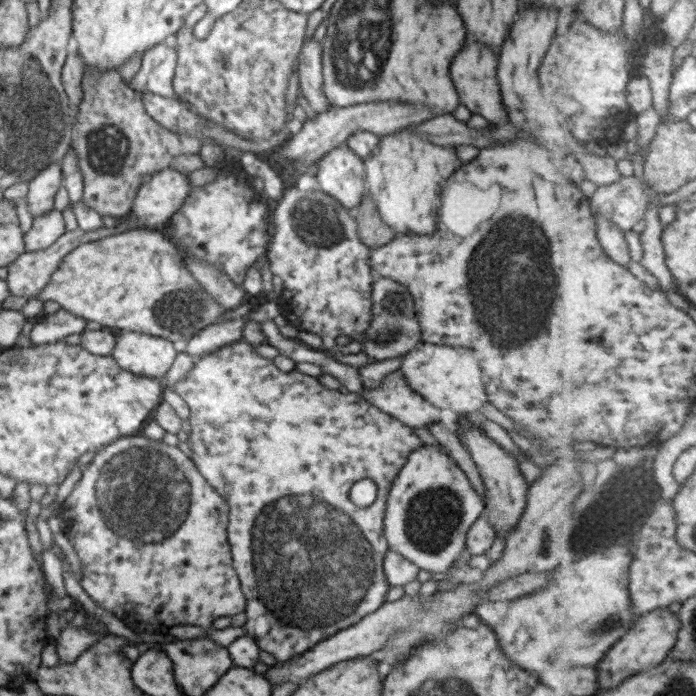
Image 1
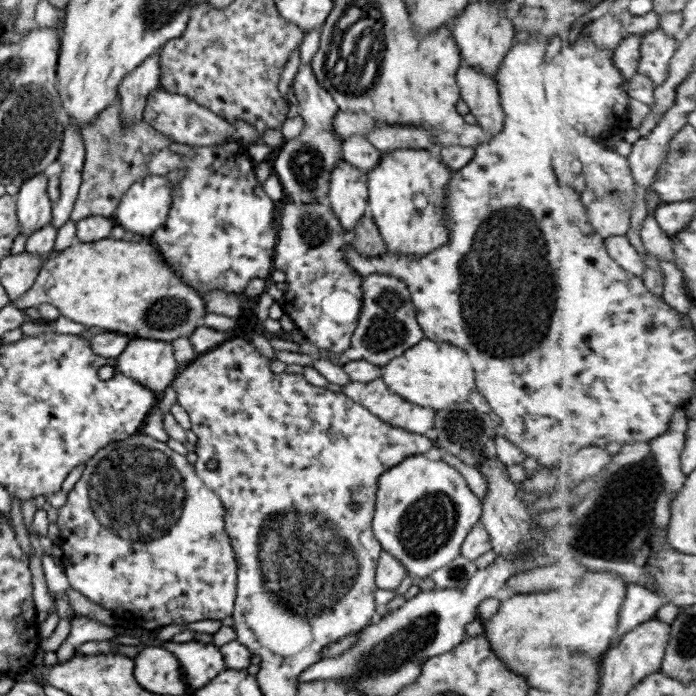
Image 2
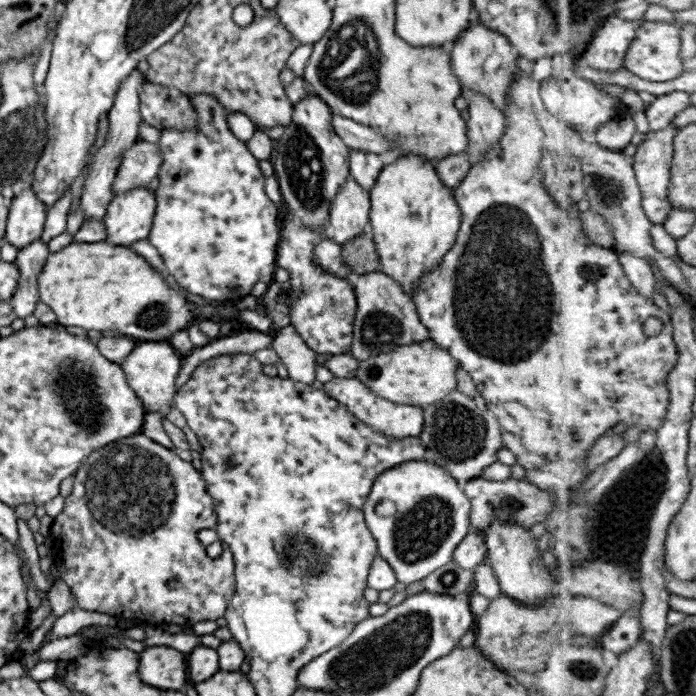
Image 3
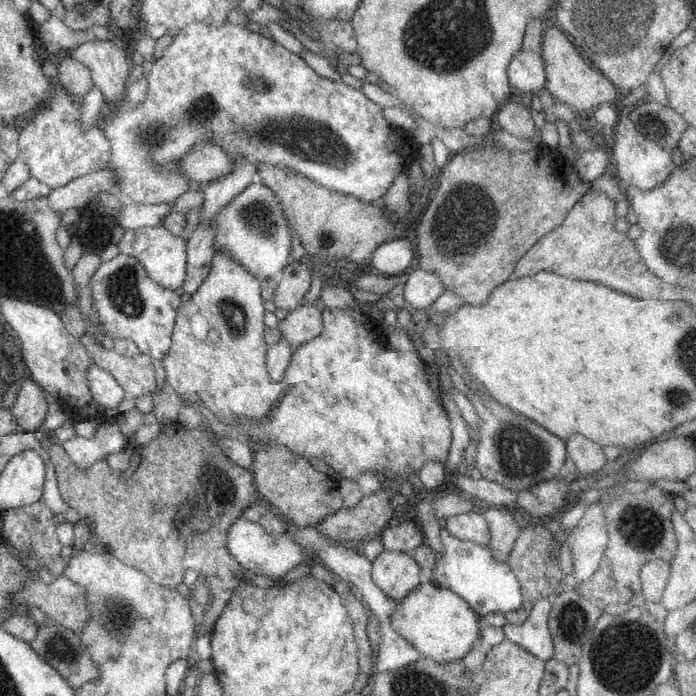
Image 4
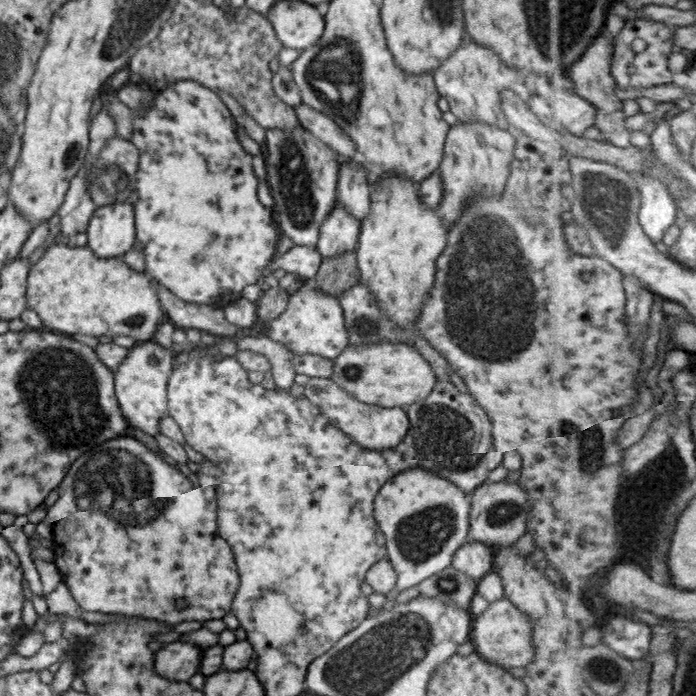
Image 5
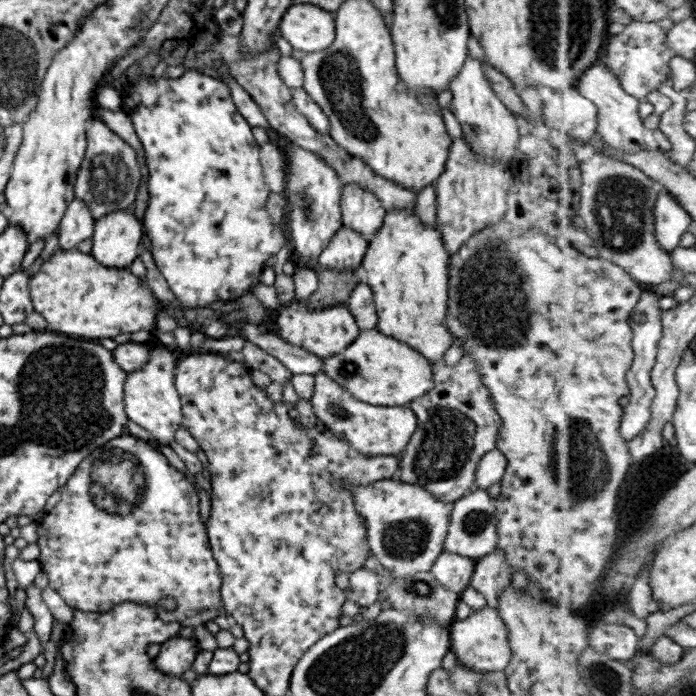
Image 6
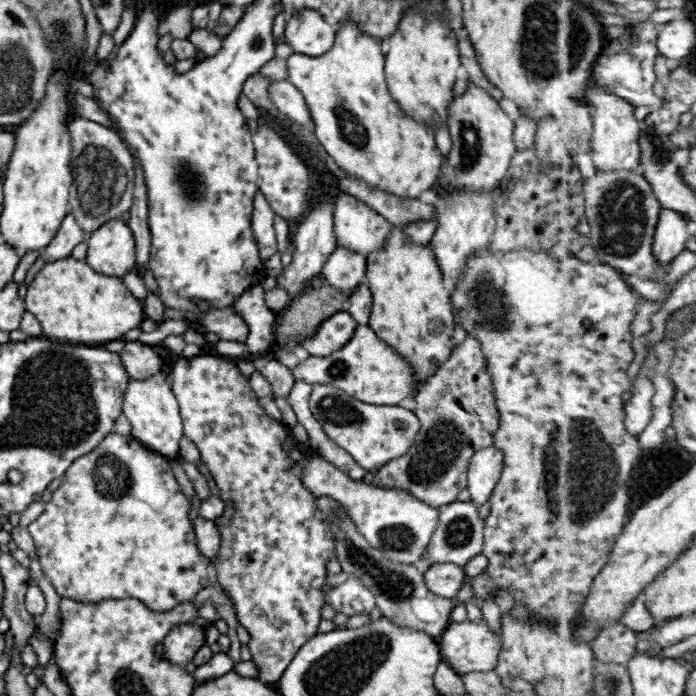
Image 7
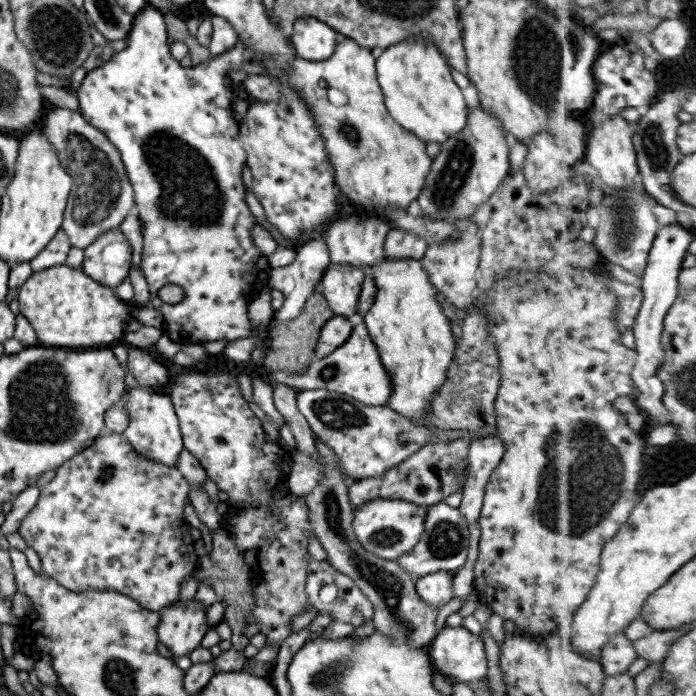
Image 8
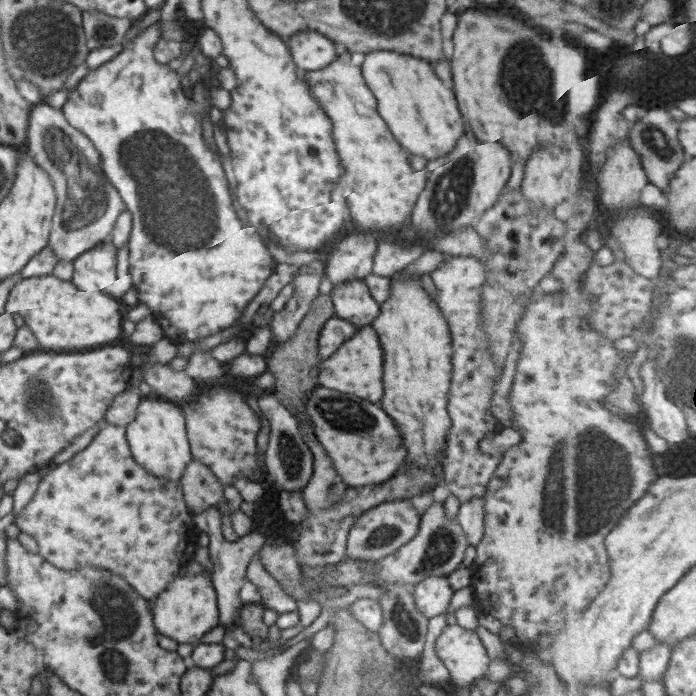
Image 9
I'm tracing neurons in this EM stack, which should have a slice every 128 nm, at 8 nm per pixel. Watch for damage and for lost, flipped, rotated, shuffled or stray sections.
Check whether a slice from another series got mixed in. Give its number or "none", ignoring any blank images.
4

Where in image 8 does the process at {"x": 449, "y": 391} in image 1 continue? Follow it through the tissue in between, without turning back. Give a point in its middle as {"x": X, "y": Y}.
{"x": 354, "y": 370}

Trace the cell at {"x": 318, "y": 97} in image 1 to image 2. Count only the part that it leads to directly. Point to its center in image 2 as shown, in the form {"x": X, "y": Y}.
{"x": 304, "y": 164}

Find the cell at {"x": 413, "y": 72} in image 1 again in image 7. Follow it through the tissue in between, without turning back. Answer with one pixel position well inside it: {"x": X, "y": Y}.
{"x": 358, "y": 125}

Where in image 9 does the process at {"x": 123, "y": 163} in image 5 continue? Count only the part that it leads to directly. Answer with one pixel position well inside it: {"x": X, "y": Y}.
{"x": 86, "y": 205}

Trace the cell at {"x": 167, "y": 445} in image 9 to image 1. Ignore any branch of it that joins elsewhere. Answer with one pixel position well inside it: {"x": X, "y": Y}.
{"x": 147, "y": 356}

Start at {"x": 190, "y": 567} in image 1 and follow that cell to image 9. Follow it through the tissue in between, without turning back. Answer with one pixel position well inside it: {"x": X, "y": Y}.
{"x": 101, "y": 510}

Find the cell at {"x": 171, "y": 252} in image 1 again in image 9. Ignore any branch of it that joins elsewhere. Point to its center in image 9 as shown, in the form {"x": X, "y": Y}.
{"x": 64, "y": 311}

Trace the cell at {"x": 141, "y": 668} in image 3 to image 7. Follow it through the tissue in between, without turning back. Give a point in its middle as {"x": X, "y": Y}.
{"x": 180, "y": 645}

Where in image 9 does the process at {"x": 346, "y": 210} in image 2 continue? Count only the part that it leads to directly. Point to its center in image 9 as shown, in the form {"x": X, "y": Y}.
{"x": 351, "y": 302}

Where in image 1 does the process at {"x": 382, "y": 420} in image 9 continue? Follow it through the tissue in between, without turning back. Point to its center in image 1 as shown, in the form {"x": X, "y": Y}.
{"x": 392, "y": 397}

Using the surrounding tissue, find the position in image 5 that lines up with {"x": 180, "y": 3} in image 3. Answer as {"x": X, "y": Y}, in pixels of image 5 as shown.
{"x": 171, "y": 5}

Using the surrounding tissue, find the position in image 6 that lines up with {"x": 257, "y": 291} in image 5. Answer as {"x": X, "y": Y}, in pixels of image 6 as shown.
{"x": 266, "y": 289}

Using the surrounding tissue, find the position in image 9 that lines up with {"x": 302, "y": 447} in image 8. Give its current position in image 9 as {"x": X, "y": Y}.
{"x": 309, "y": 444}

